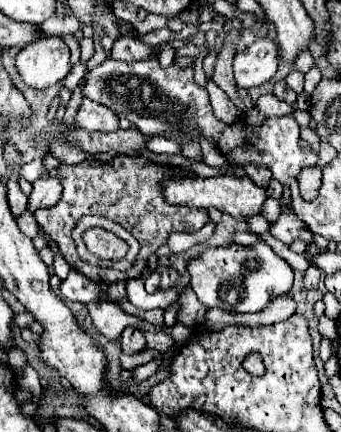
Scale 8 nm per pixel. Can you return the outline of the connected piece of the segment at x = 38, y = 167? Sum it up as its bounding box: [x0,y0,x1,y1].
[20,159,44,183]

